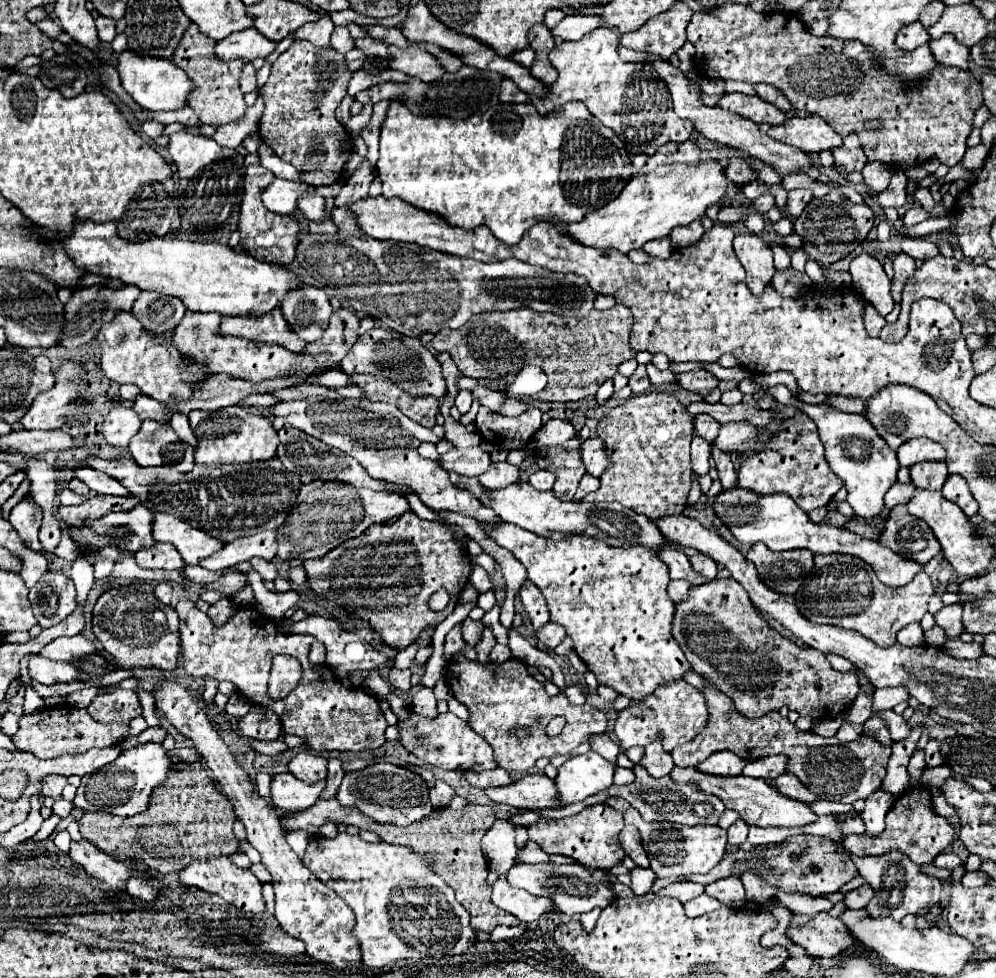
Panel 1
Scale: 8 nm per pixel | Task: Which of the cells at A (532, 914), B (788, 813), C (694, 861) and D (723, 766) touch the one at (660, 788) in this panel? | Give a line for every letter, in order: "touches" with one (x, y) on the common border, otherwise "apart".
A: apart
B: touches (699, 790)
C: touches (669, 821)
D: apart

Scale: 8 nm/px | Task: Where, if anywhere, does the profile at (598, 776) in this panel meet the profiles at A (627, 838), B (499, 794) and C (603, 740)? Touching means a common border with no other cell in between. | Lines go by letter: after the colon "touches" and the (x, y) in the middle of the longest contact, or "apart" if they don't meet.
A: apart
B: touches (558, 793)
C: touches (603, 756)

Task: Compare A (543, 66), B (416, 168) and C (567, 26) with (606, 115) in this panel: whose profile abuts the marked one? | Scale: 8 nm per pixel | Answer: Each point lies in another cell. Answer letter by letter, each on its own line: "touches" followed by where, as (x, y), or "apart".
A: touches (556, 69)
B: touches (589, 112)
C: touches (582, 36)

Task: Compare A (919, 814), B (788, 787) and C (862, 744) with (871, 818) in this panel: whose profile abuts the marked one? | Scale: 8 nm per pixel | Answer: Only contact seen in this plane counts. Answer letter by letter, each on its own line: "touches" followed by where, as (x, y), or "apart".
A: touches (884, 820)
B: apart
C: touches (873, 792)

